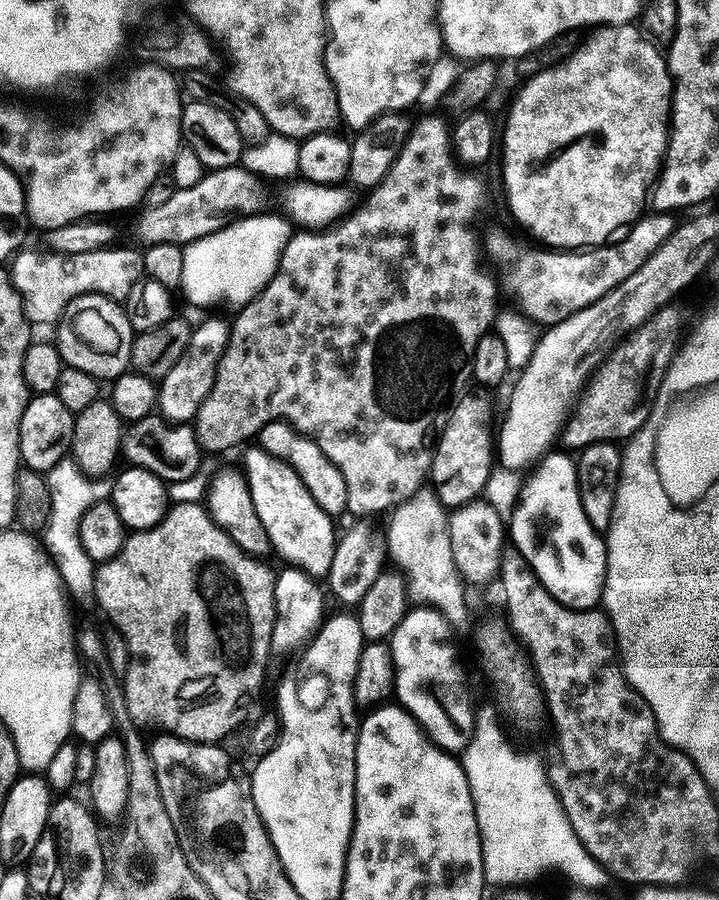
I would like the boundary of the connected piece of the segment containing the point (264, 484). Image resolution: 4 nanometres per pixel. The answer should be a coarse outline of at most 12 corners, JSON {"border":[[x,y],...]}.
{"border":[[244,456],[268,543],[313,578],[332,570],[333,517],[286,462]]}

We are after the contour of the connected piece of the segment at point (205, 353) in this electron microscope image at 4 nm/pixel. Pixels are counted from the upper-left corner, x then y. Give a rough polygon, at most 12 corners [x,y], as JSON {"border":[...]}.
{"border":[[204,320],[158,384],[158,412],[192,422],[214,386],[229,321]]}

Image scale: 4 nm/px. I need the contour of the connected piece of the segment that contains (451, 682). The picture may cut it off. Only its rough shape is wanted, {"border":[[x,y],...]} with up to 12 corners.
{"border":[[409,607],[390,638],[397,701],[444,751],[476,712],[454,629]]}

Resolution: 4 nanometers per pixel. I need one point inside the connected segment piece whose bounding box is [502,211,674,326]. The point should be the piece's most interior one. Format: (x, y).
(548, 286)

